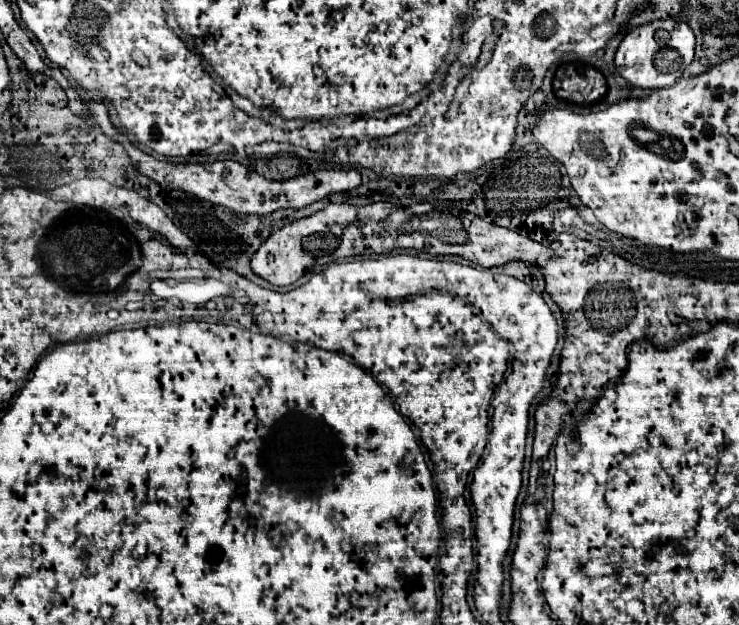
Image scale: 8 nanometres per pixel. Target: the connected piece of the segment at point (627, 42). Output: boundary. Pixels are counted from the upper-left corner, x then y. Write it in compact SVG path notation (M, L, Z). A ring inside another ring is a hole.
M672 19L668 21L652 21L648 25L642 25L642 27L636 27L634 31L630 31L618 51L616 51L616 69L618 73L634 87L638 89L648 89L648 91L656 91L656 89L662 89L662 87L670 87L672 83L676 83L684 69L692 63L694 59L694 33L692 29L686 25L686 23L676 23ZM658 29L666 29L670 31L670 43L660 47L654 39L654 33Z

